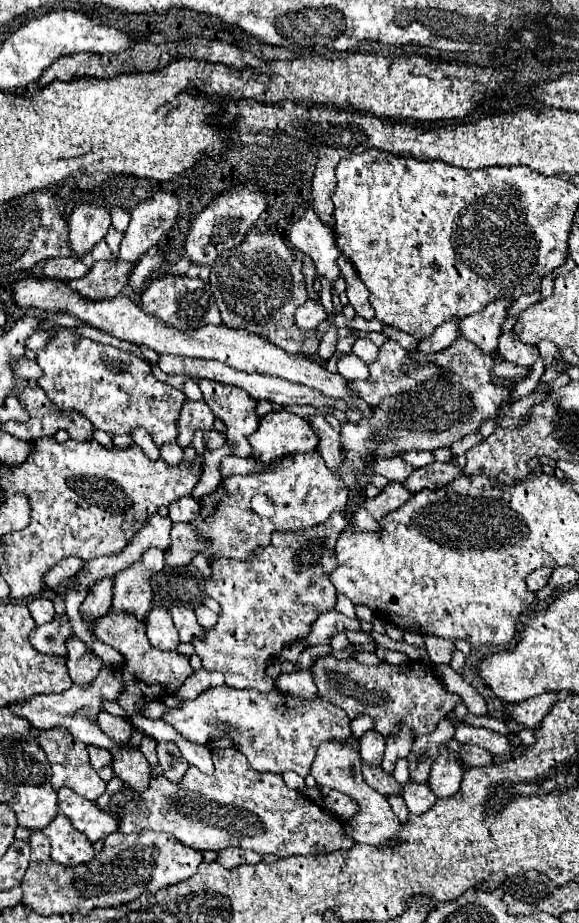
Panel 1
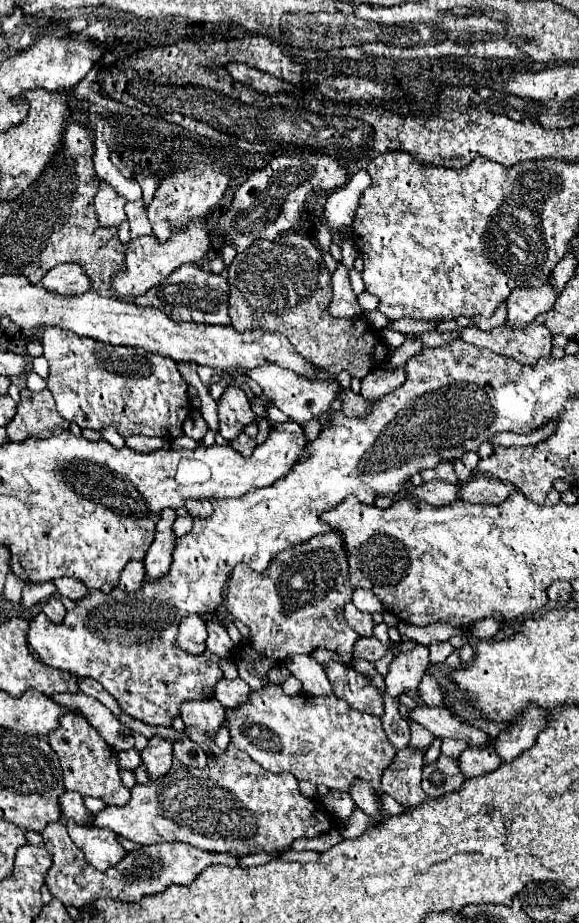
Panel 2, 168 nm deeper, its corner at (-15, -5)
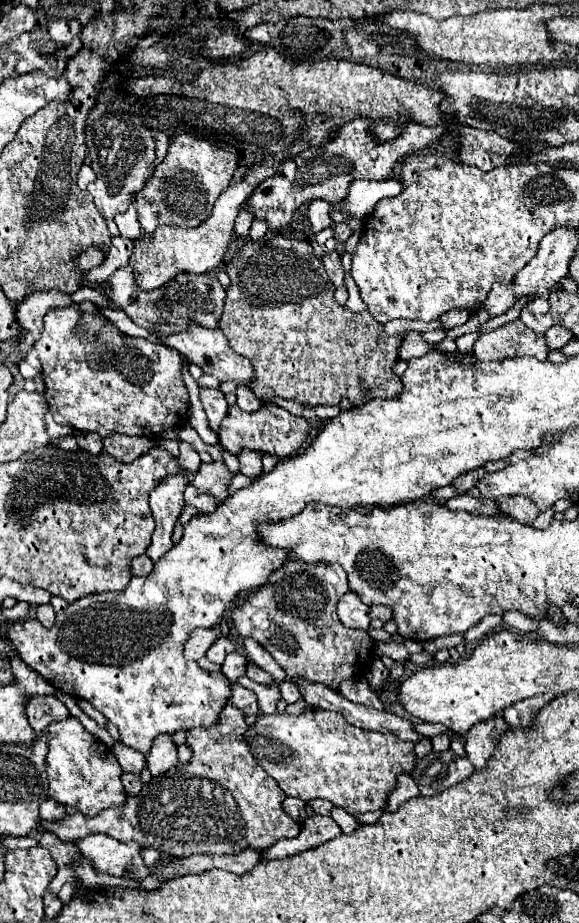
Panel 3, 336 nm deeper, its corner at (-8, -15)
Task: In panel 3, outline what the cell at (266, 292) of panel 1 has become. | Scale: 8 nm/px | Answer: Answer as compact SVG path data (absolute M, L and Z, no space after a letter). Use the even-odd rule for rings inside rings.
M272 236L264 242L246 242L238 250L238 254L226 264L226 274L230 276L230 286L226 288L226 304L224 304L224 314L220 318L220 330L228 338L230 348L252 362L252 366L256 370L256 382L252 384L252 392L262 402L268 402L272 396L278 396L278 398L286 398L286 400L296 400L302 406L320 406L320 404L338 404L346 396L346 398L350 398L350 402L354 406L360 406L360 404L366 404L368 400L394 398L394 396L400 394L402 382L400 382L400 378L396 378L392 374L392 366L398 362L400 336L386 336L382 324L376 324L376 320L372 320L370 314L354 314L348 308L338 306L334 302L334 294L332 294L334 286L326 276L322 260L314 256L312 246L308 242L290 240L290 238L284 238L284 236Z

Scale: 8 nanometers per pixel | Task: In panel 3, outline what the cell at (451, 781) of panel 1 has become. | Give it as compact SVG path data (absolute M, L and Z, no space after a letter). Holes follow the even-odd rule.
M498 714L496 718L484 724L476 724L476 728L472 728L472 732L466 734L466 744L464 744L466 758L472 762L476 770L484 768L484 764L494 756L498 738L504 734L504 730L506 722Z

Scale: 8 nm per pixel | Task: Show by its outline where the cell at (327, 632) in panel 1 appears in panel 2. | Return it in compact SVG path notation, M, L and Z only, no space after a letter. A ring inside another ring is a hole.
M347 602L345 604L345 618L347 622L351 622L351 626L355 628L355 632L359 632L361 636L373 636L373 620L371 620L371 614L365 614L361 610L357 610L353 606L353 602Z

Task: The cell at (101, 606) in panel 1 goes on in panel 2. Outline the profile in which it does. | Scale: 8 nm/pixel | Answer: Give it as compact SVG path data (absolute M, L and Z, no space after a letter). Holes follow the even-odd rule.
M131 560L125 570L123 570L123 578L119 588L125 588L127 592L139 590L139 586L145 582L145 564L143 560Z

